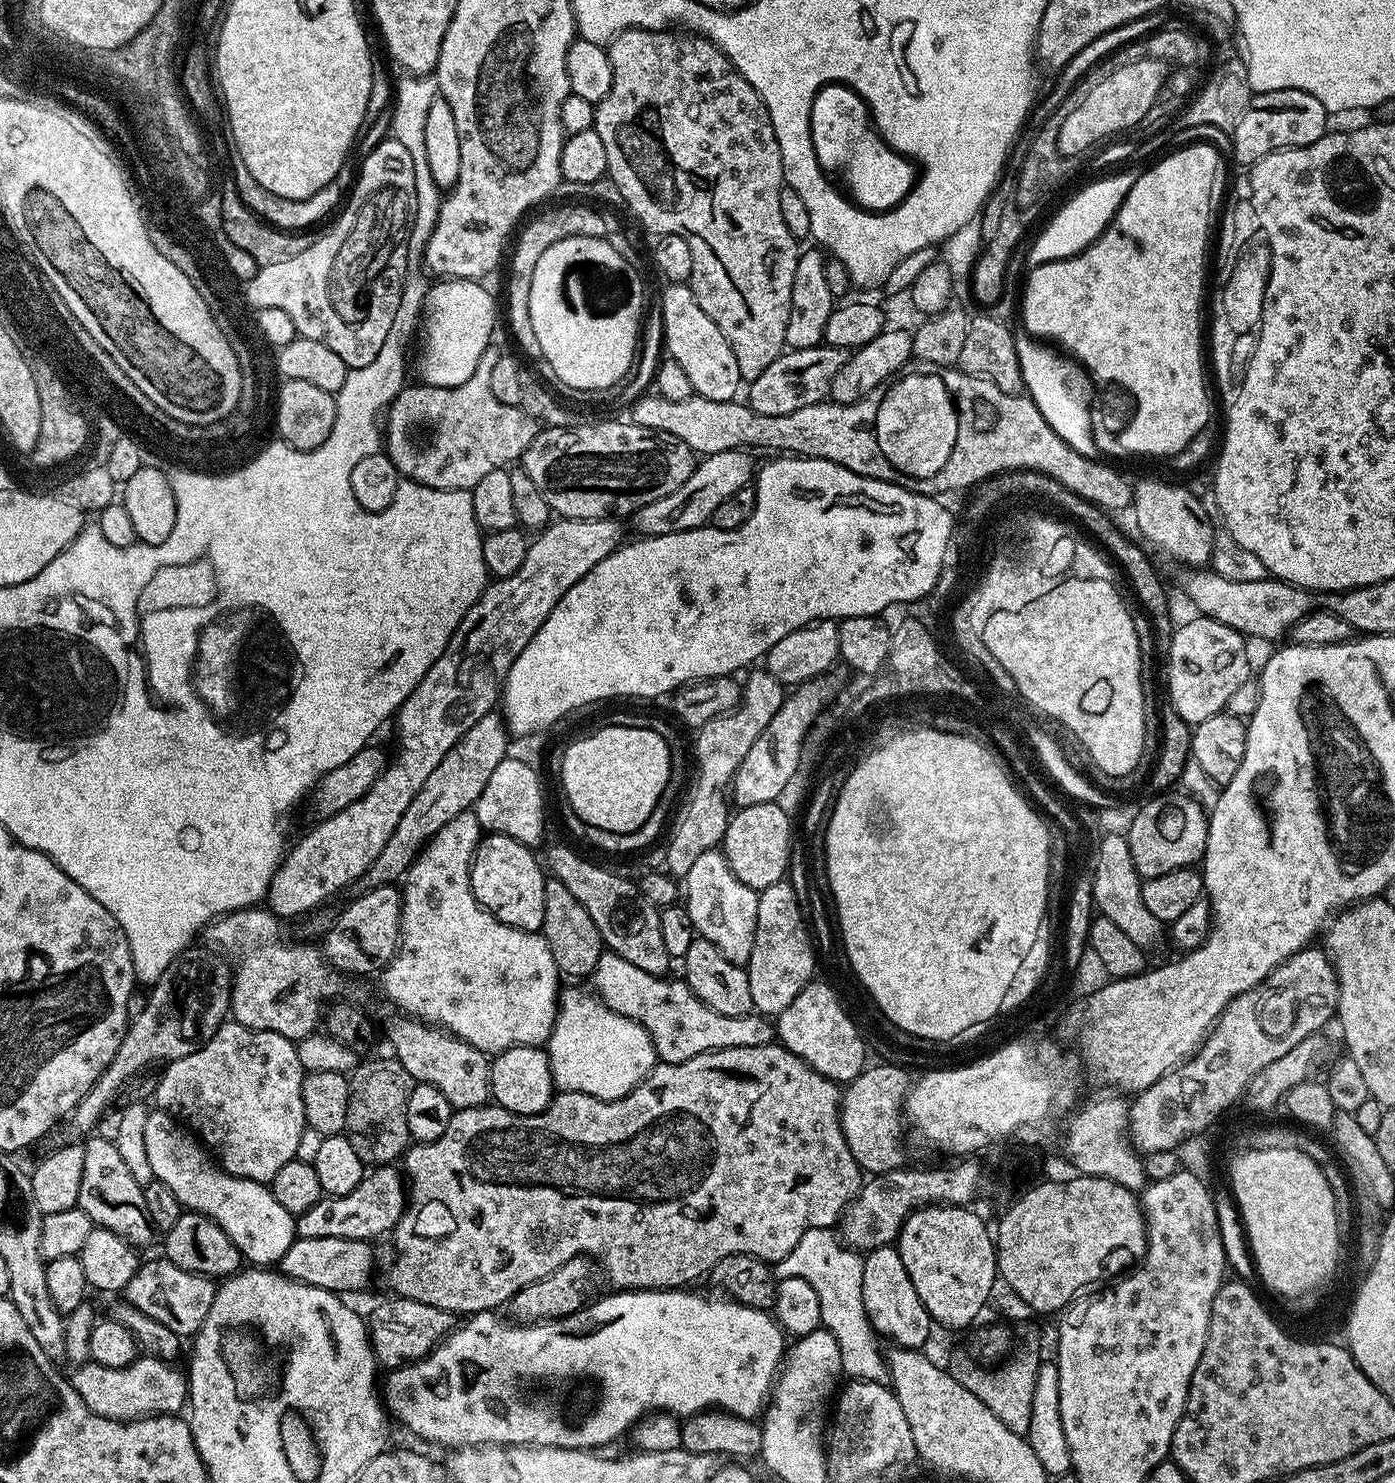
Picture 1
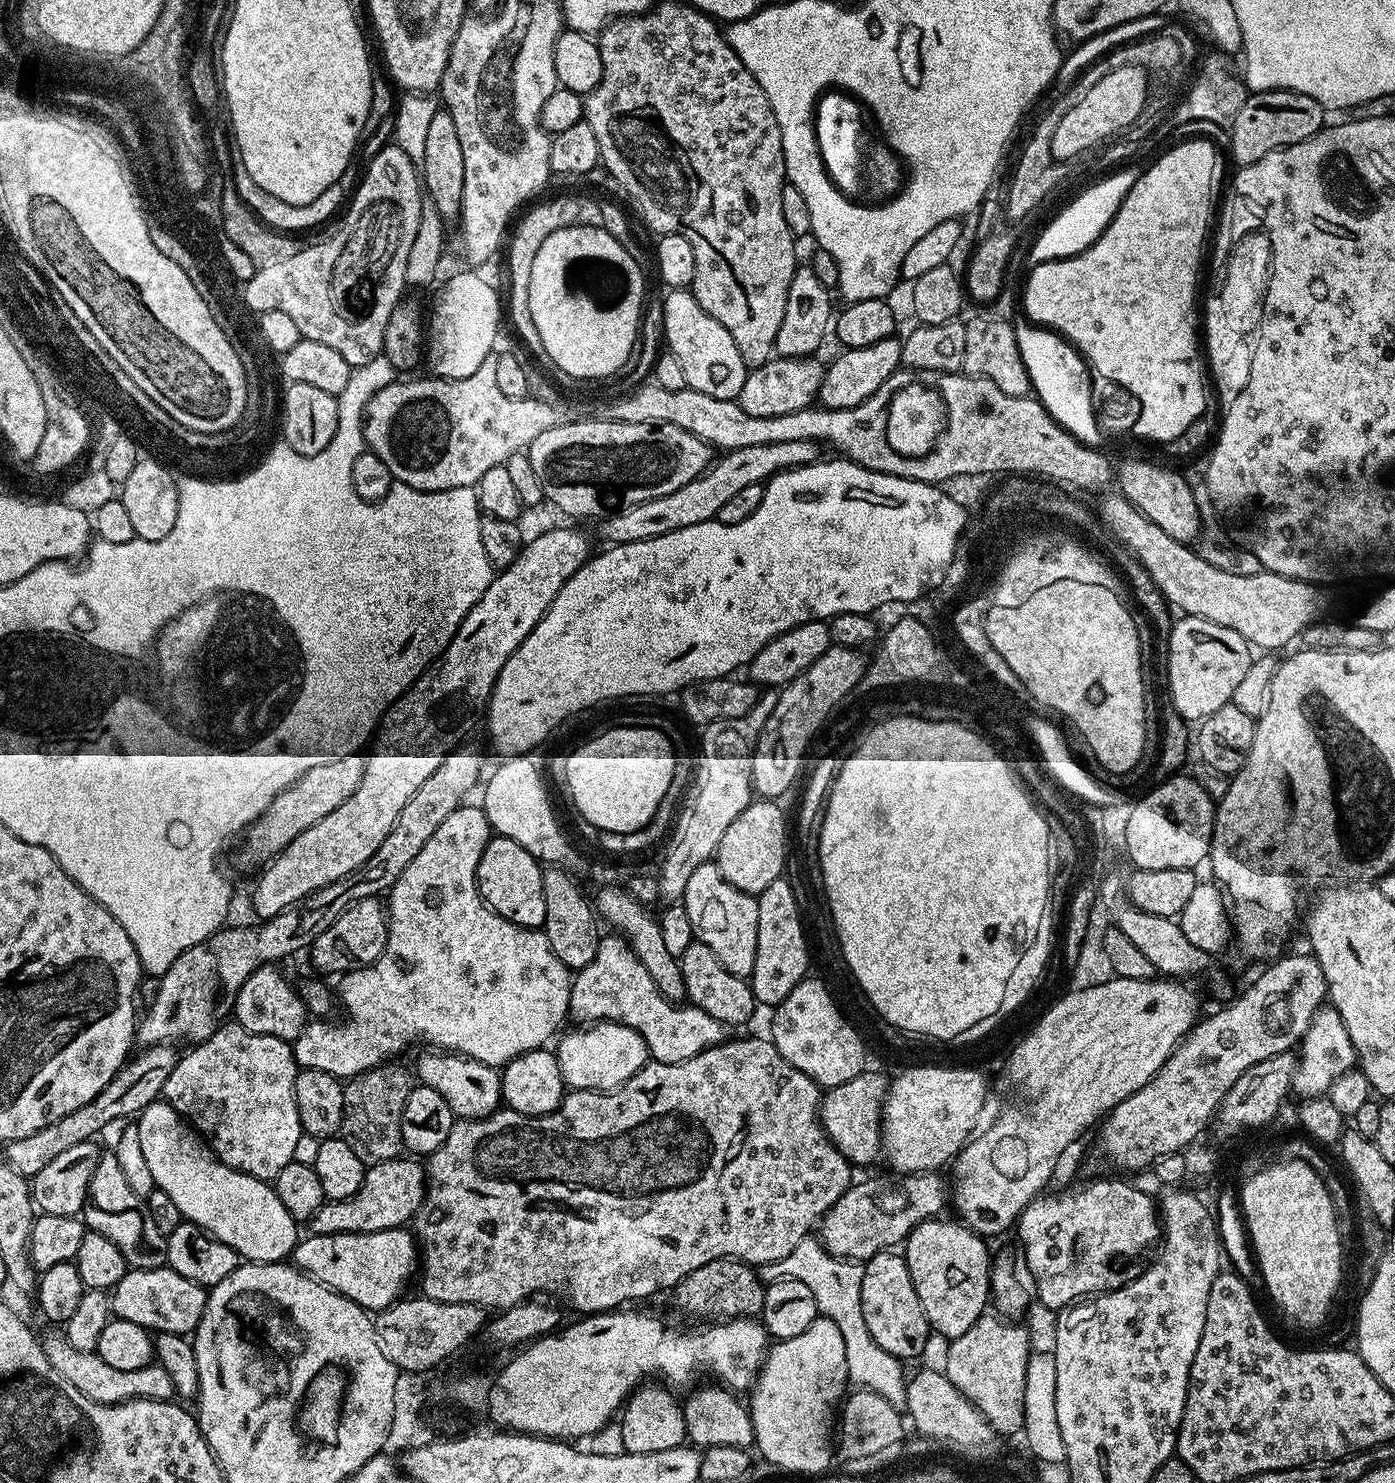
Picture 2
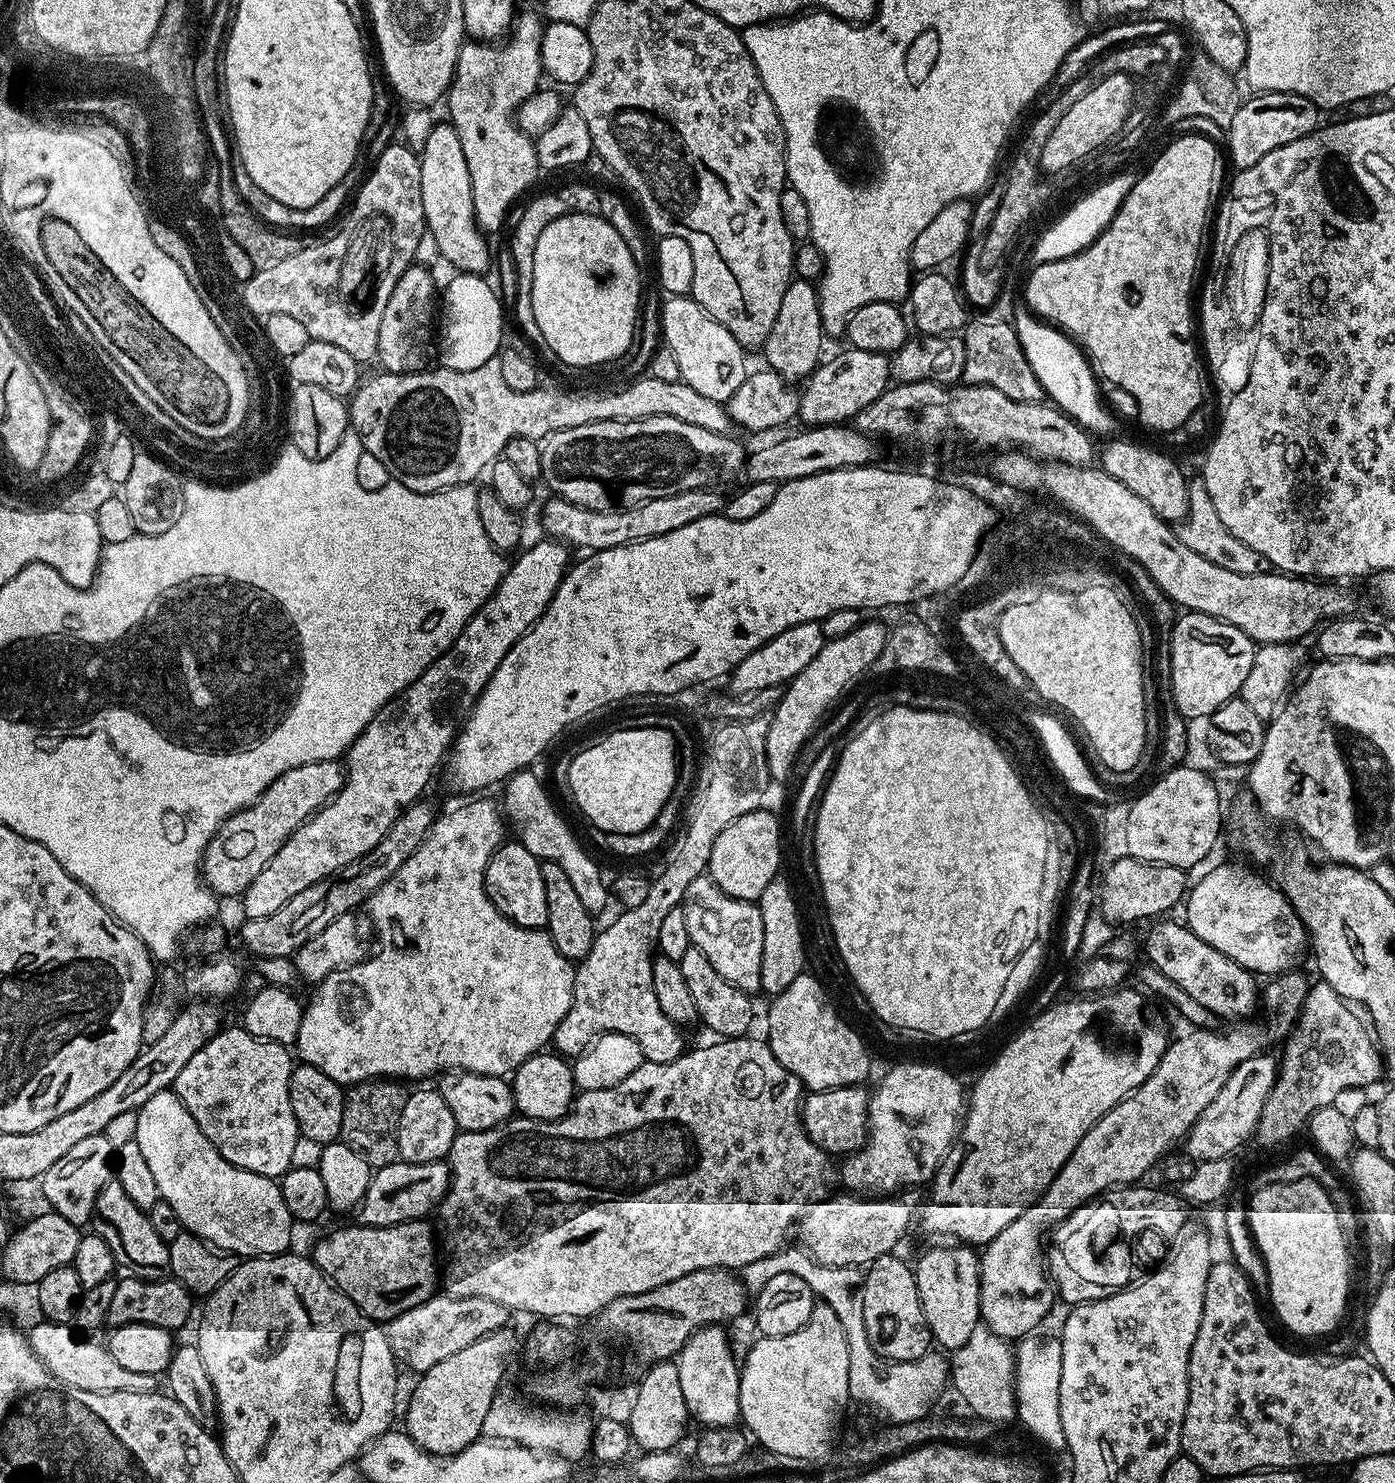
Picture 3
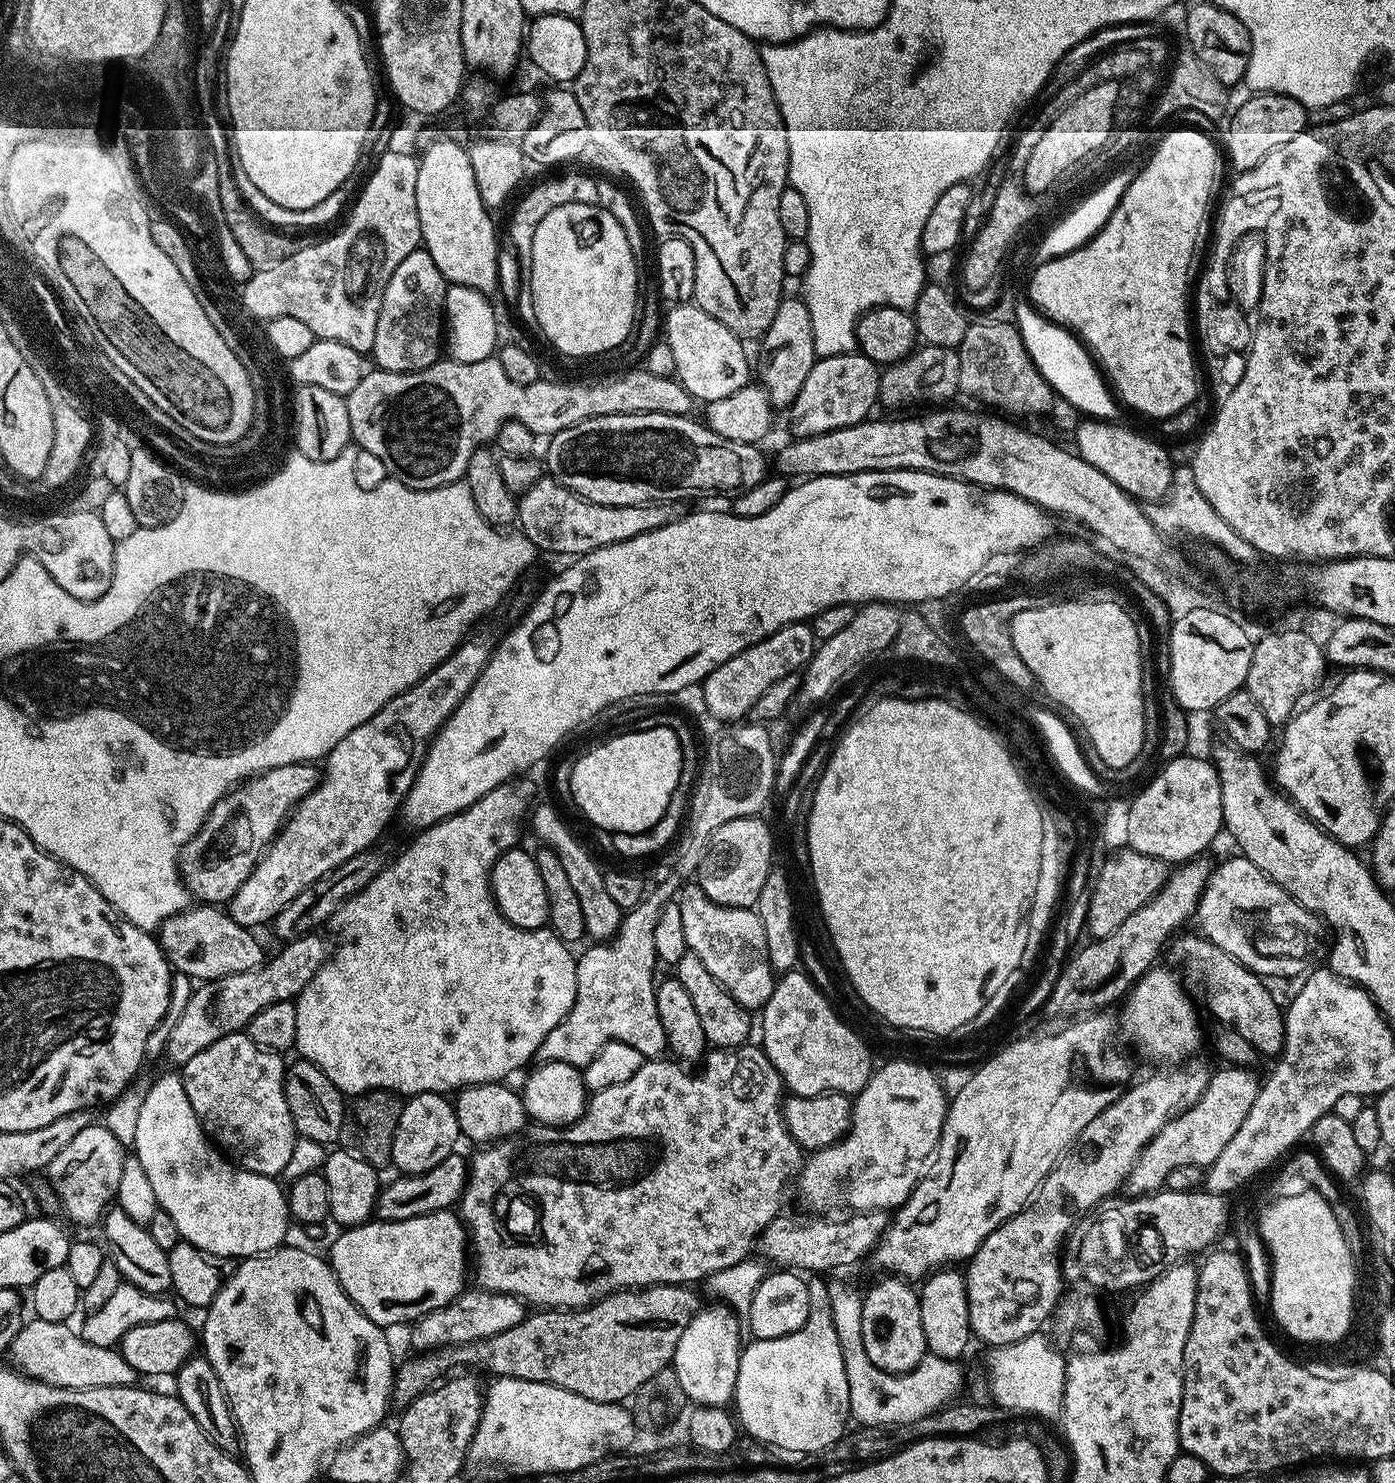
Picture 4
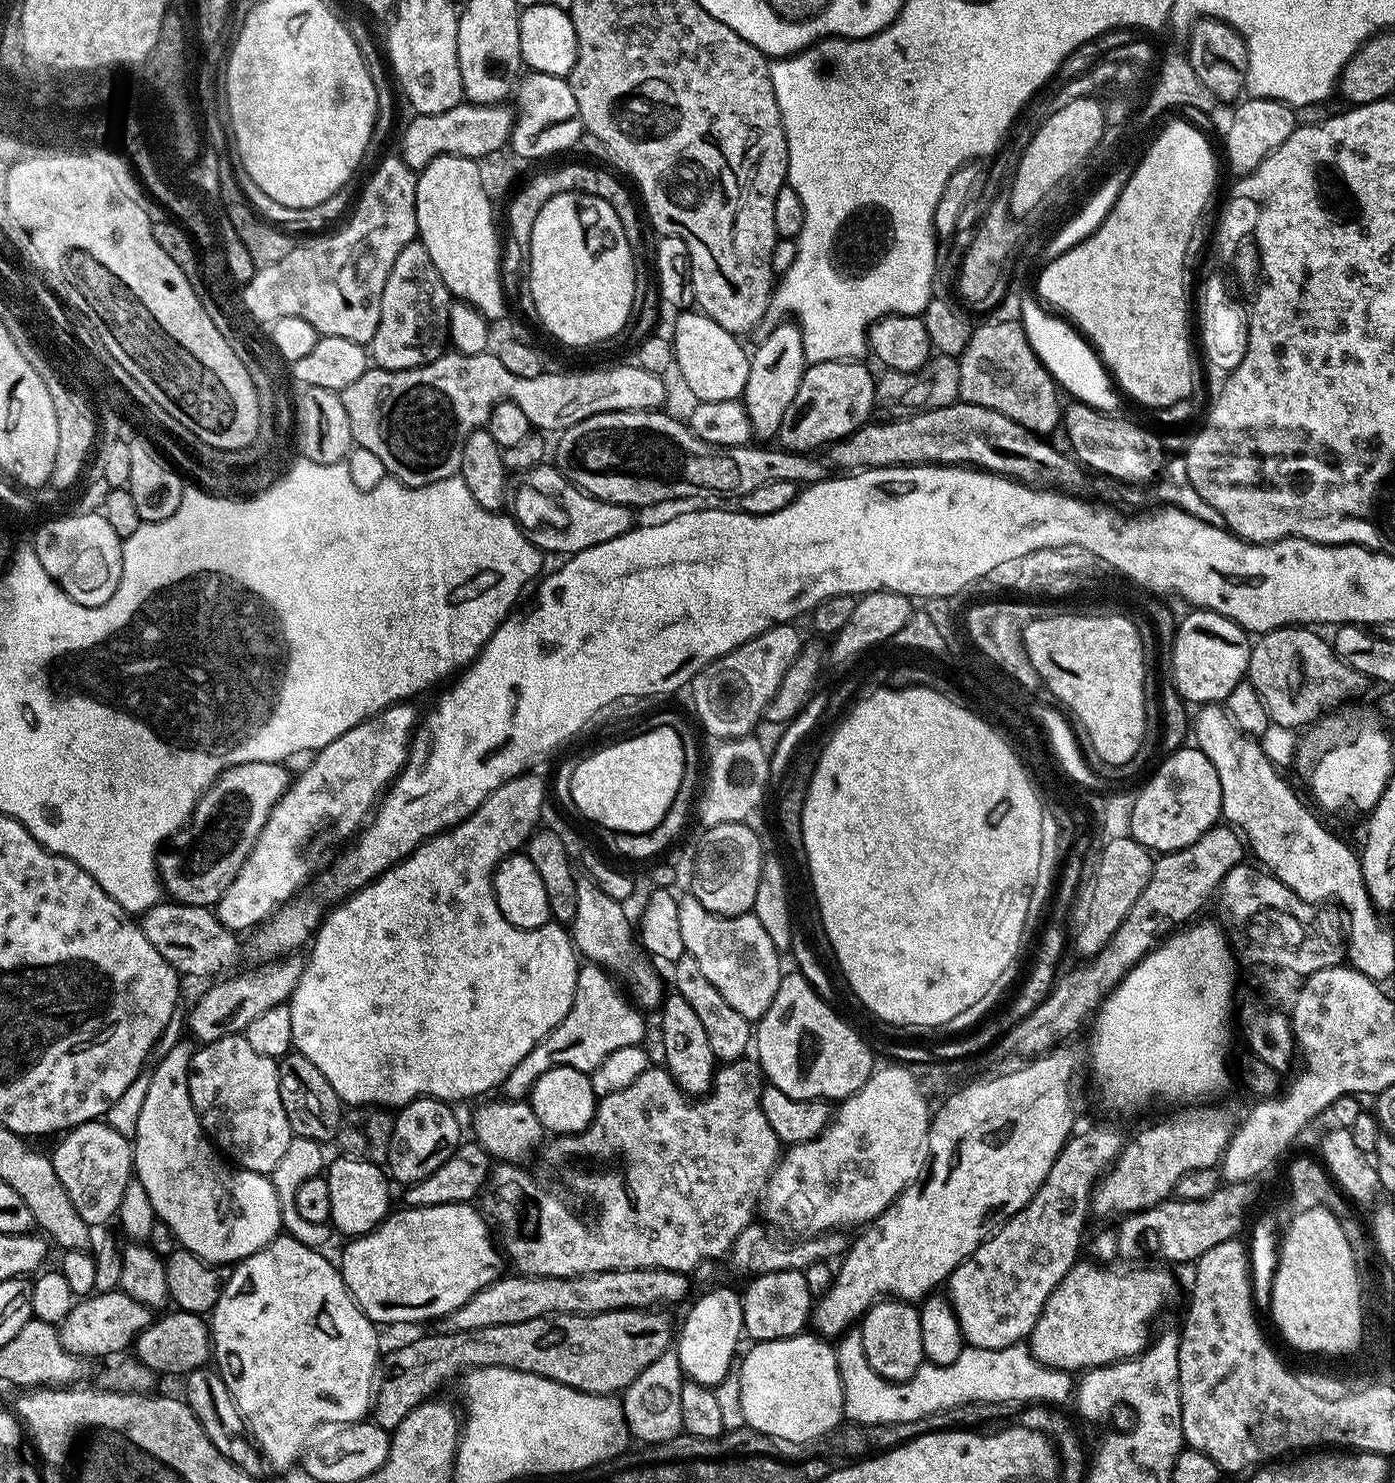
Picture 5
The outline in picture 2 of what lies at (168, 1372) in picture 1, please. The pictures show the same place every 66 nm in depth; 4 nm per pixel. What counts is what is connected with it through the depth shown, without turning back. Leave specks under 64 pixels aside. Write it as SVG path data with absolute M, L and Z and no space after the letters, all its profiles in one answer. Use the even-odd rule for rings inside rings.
M63 1335L43 1337L44 1353L50 1358L50 1366L74 1386L74 1390L82 1390L86 1398L95 1404L123 1404L126 1400L172 1400L174 1393L170 1374L159 1363L147 1364L142 1370L114 1370L114 1366L106 1366L102 1358L95 1352L78 1350L70 1346Z

